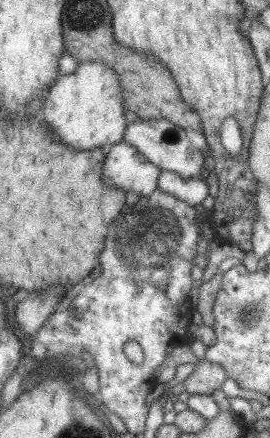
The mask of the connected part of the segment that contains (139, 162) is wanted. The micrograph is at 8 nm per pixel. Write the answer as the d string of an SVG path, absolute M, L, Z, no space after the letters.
M119 141L110 145L100 168L105 186L133 192L145 198L157 188L160 168L144 160L130 144Z

